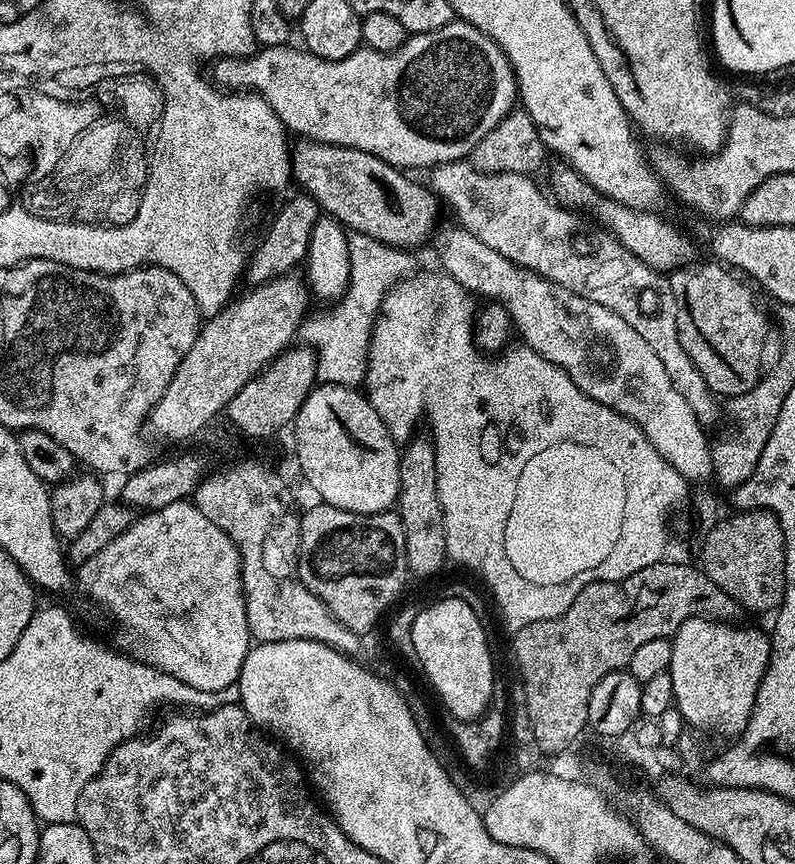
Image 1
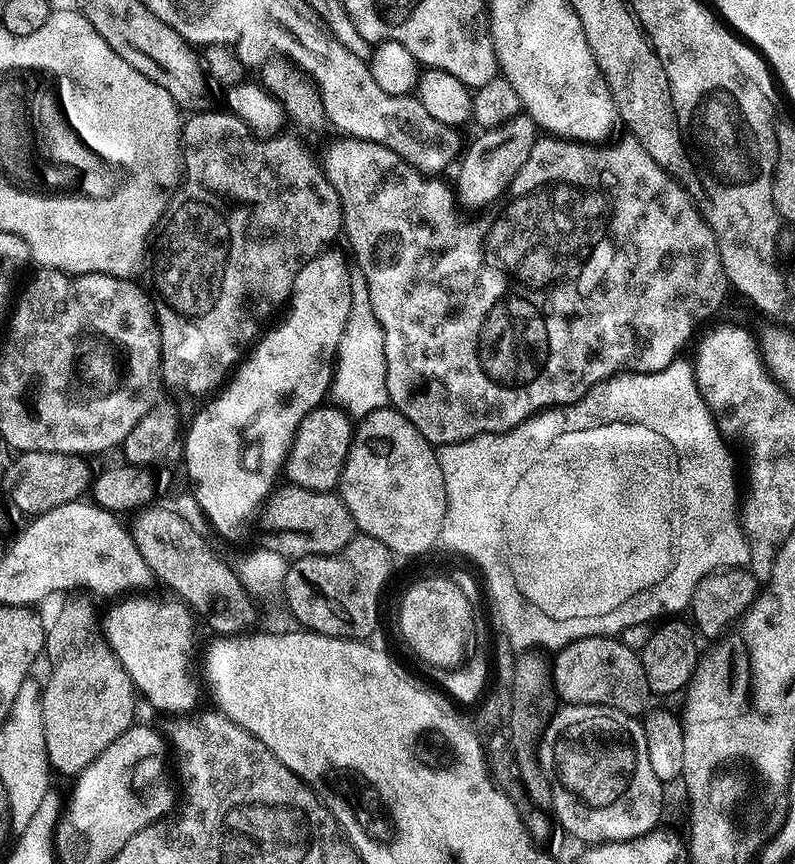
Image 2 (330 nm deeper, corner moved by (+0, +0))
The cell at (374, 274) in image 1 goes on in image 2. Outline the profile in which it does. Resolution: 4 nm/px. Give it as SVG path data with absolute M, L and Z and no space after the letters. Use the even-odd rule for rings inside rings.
M359 270L348 273L348 285L352 291L350 314L346 318L346 330L338 342L336 363L332 374L330 400L335 407L344 409L353 418L369 416L374 410L389 407L386 390L386 356L384 335L368 297L368 283Z

